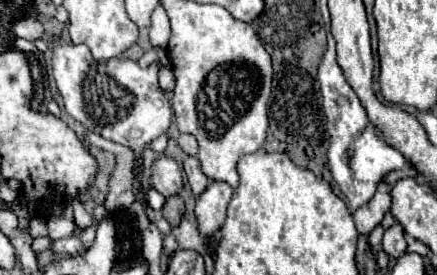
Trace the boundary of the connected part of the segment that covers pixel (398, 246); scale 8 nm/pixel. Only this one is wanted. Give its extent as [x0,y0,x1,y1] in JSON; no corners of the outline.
[383,221,407,259]

